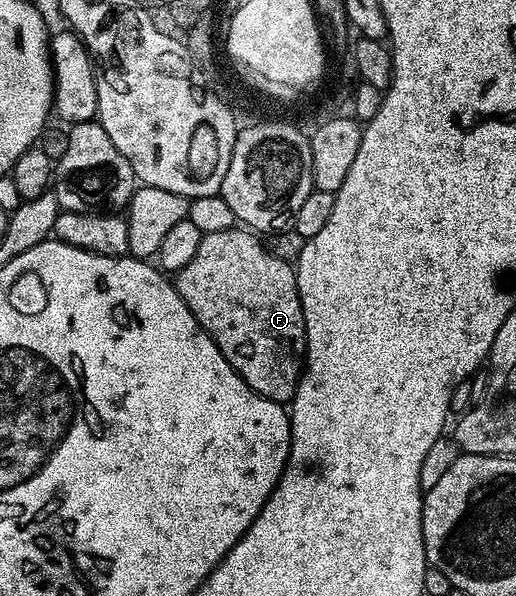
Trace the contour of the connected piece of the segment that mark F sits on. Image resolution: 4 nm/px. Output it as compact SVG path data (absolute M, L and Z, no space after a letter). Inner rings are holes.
M239 226L226 229L222 233L210 233L202 237L198 253L190 265L175 272L174 286L186 301L190 313L202 325L202 329L218 345L222 357L230 361L232 368L257 391L275 403L291 404L296 384L300 382L302 368L306 362L306 340L302 301L296 284L293 264L282 261L269 253L267 246L256 239L251 230Z

